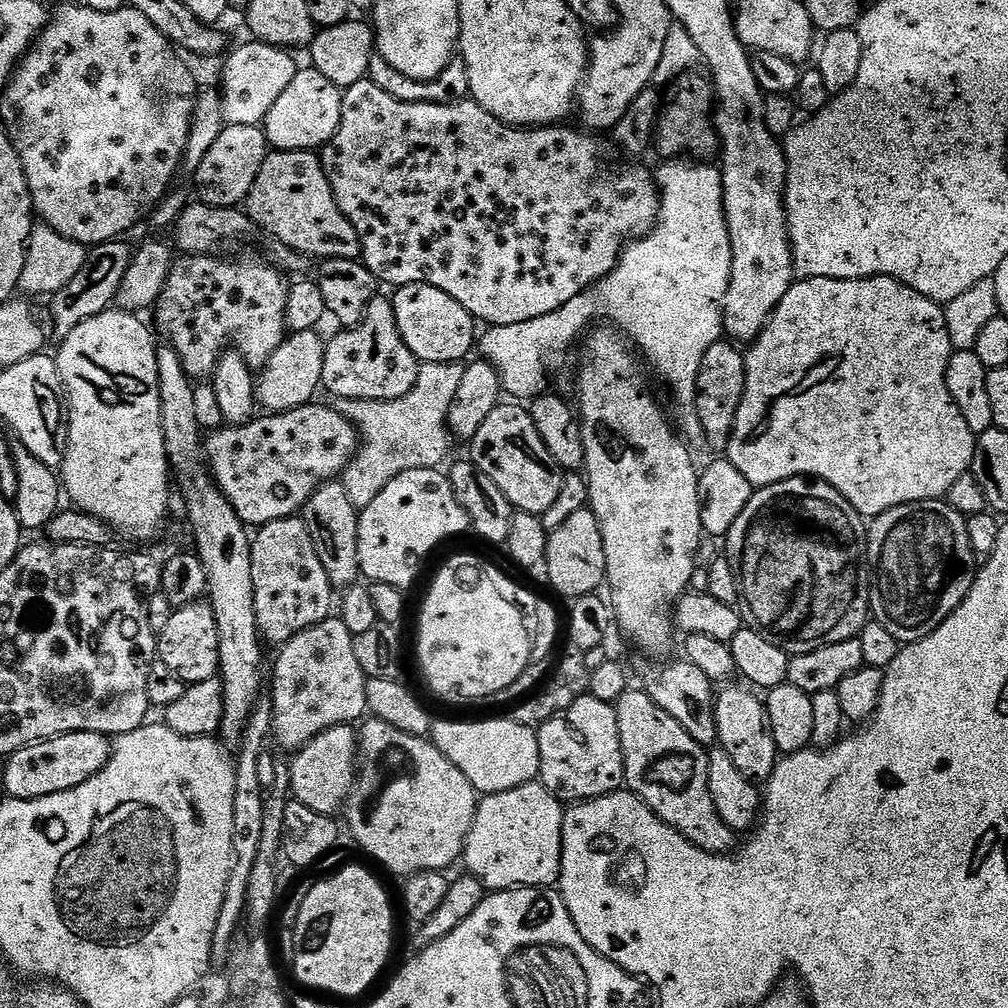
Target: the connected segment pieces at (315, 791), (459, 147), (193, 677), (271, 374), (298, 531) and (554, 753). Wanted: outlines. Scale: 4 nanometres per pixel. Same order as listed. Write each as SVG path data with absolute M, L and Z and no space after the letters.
M343 724L334 726L318 738L314 738L305 748L301 748L290 760L292 768L291 795L302 806L310 806L323 816L335 817L336 811L348 802L348 793L354 783L354 773L358 768L358 732L355 727Z
M367 78L343 89L343 94L340 129L336 131L332 141L324 145L322 163L342 214L346 214L358 234L362 263L381 285L438 286L438 290L450 294L450 298L461 304L473 320L481 325L514 326L514 322L530 322L530 318L554 314L558 306L566 306L570 298L578 298L578 294L609 276L616 269L620 253L629 244L644 239L660 216L660 190L656 186L653 173L644 168L611 168L604 161L604 148L600 145L599 135L564 128L568 126L513 128L494 119L484 107L471 98L457 104L398 102L391 94L386 94L386 90L374 86L374 82Z
M203 599L179 605L173 611L170 622L158 633L159 663L170 666L185 686L217 679L220 670L218 658L218 626L214 622L214 610L211 603Z
M319 331L310 332L293 332L278 346L278 350L274 350L274 354L270 354L268 361L264 363L264 367L259 369L258 383L256 386L256 399L261 409L267 410L269 413L289 412L295 408L301 408L304 404L313 403L312 396L317 391L321 391L322 385L322 362L324 361L324 345L325 337L320 337Z
M288 516L263 525L257 532L252 540L256 621L261 637L279 646L333 615L334 589L303 519Z
M590 694L579 696L571 701L555 716L551 716L545 724L541 724L536 732L538 742L538 765L539 783L550 790L562 802L579 802L593 800L599 796L605 796L611 792L621 791L625 787L624 782L624 751L618 734L618 718L615 707Z

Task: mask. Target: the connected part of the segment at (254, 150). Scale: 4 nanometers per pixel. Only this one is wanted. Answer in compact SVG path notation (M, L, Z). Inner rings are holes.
M260 126L224 127L214 141L214 146L206 150L206 158L197 166L194 173L196 192L203 203L210 206L235 208L243 205L250 194L250 186L254 186L254 178L258 178L258 170L262 170L262 162L266 162L270 145L264 137L264 129Z

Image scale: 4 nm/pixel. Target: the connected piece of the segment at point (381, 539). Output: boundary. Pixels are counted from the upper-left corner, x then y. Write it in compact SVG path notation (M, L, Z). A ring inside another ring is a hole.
M435 468L406 470L406 474L393 476L392 480L359 513L358 558L360 574L365 581L385 584L401 590L420 576L420 559L428 556L443 540L469 531L466 510L458 502L447 475Z

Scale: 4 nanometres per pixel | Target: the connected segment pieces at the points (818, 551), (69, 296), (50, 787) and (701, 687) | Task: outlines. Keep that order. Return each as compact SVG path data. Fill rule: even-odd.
M791 476L788 480L783 480L777 484L771 484L765 488L757 488L752 493L750 502L746 502L746 510L742 510L742 514L738 514L738 522L734 522L734 526L730 526L726 537L728 543L728 552L726 558L730 562L730 566L736 575L738 582L738 590L740 591L740 604L742 605L742 620L749 628L753 628L758 634L762 634L762 638L767 638L768 641L774 642L774 646L778 646L782 650L788 652L789 657L797 656L798 654L810 654L810 650L818 650L818 646L830 646L834 642L846 642L859 637L861 630L870 619L870 605L868 602L868 590L870 587L870 573L868 571L868 528L866 527L865 517L858 514L858 510L854 510L854 506L850 506L850 502L846 502L846 498L842 498L842 494L838 494L838 490L834 490L834 486L830 486L824 480L817 480L807 476Z
M124 242L97 244L88 253L88 261L74 274L74 278L62 290L51 297L52 316L56 319L57 337L63 338L74 330L86 318L94 318L98 314L109 311L113 307L118 290L122 286L122 278L132 260L133 249L127 248Z
M71 732L42 740L38 744L28 744L7 757L8 765L4 768L4 788L8 792L5 793L13 800L33 800L58 794L62 790L74 790L74 786L82 786L82 782L98 774L98 770L102 770L106 762L110 762L112 746L113 741L109 737L97 732Z
M683 658L672 660L669 664L654 665L645 674L642 684L644 693L654 698L654 702L662 706L662 710L666 710L666 714L670 714L670 718L674 718L674 722L678 722L678 726L682 726L682 730L686 730L686 734L694 738L694 742L705 746L717 743L716 696L712 688L714 688L714 681L706 678L706 674L698 670L698 666Z

